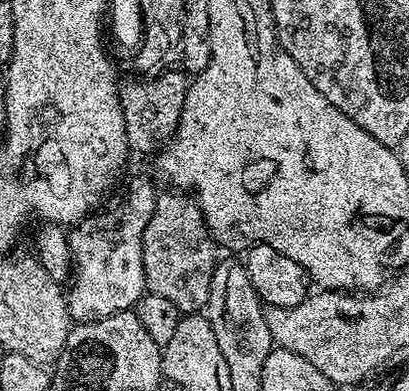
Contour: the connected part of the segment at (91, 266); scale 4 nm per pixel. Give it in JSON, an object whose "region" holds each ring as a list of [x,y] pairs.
{"region":[[[135,177],[116,205],[100,208],[79,224],[70,226],[67,242],[71,248],[73,276],[66,295],[72,322],[86,323],[114,313],[126,313],[143,296],[143,236],[153,215],[156,196],[157,188],[149,178]]]}

